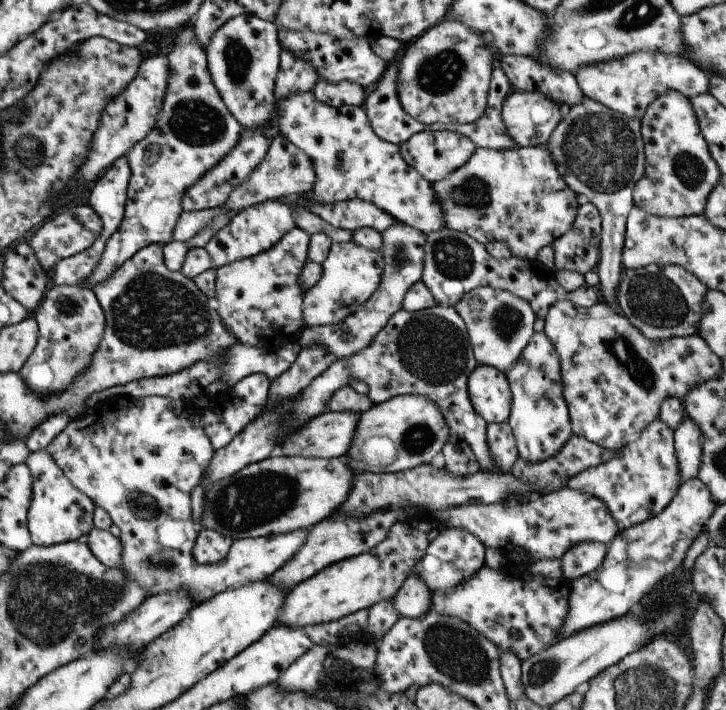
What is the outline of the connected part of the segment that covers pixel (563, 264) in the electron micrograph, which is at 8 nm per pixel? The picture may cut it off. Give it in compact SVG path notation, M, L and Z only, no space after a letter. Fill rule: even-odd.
M581 199L572 226L550 244L554 252L553 272L568 270L583 274L591 271L598 261L600 232L596 206Z

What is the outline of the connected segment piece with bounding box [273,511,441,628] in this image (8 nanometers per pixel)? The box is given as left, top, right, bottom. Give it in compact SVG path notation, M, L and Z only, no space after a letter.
M421 511L417 518L413 516L408 520L395 521L387 536L367 552L329 565L296 584L284 596L273 627L320 625L368 609L376 602L392 600L416 561L424 555L428 544L441 529L439 522L429 514Z

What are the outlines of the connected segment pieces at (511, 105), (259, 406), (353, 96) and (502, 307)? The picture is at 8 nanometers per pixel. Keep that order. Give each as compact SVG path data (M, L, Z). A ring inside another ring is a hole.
M533 90L511 91L503 99L500 115L506 133L517 147L539 147L545 146L548 136L560 121L563 111L557 101L543 93L533 92Z
M253 373L238 380L231 387L225 389L210 399L209 406L201 411L200 423L205 436L209 439L213 450L220 449L231 442L231 439L241 432L241 429L250 423L264 410L270 381L261 373Z
M317 79L311 92L319 102L335 108L345 105L361 107L365 98L363 88L357 83L349 81L333 84L323 79Z
M488 286L471 289L461 296L454 309L464 322L476 364L495 367L503 374L516 362L534 333L532 326L536 316L530 304L507 291Z

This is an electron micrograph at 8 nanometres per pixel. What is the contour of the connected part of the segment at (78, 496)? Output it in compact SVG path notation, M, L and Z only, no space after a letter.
M45 449L29 451L24 463L32 478L32 495L26 512L32 544L51 546L65 541L76 541L79 536L86 535L93 528L94 502L71 484Z

